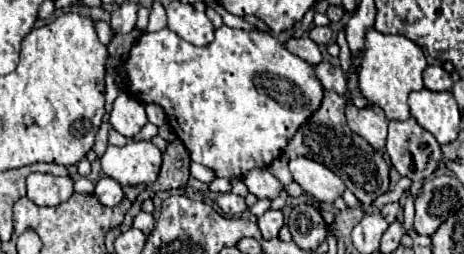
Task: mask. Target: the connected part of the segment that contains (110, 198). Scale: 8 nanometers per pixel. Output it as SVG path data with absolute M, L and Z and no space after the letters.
M104 176L102 180L98 180L96 190L94 190L94 196L104 206L116 206L124 198L124 190L122 190L122 186L116 180Z

